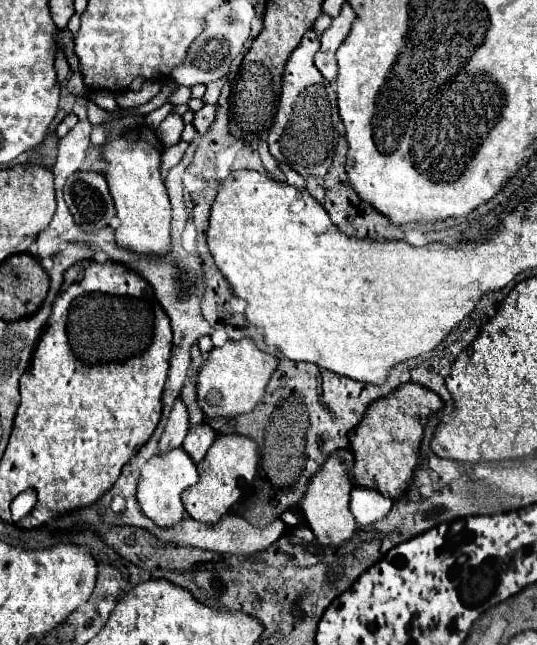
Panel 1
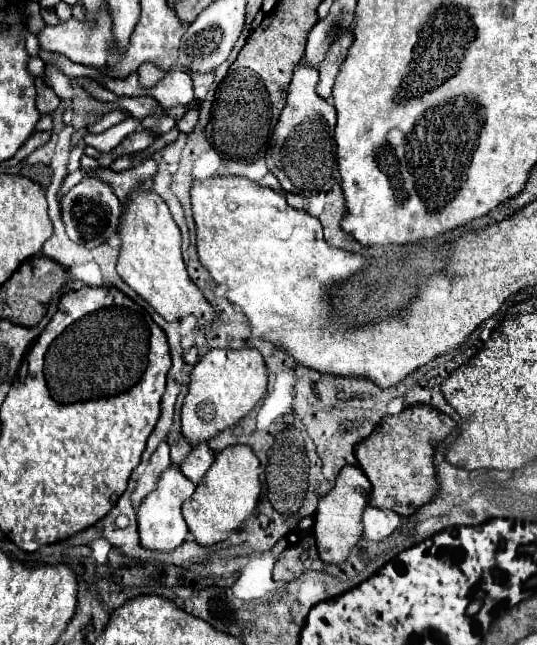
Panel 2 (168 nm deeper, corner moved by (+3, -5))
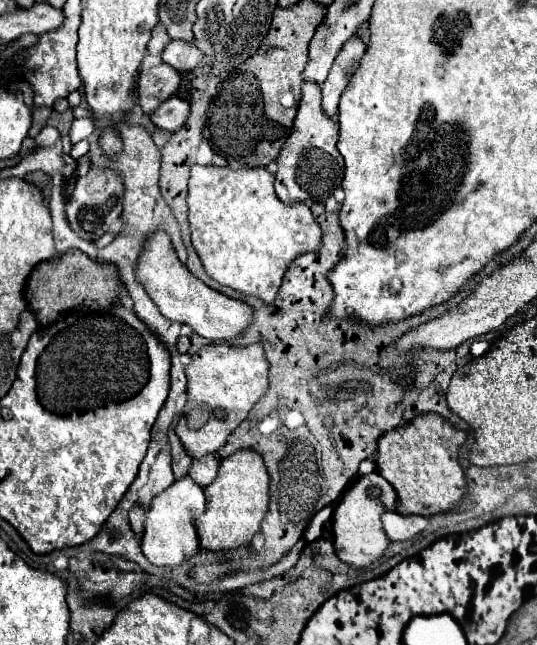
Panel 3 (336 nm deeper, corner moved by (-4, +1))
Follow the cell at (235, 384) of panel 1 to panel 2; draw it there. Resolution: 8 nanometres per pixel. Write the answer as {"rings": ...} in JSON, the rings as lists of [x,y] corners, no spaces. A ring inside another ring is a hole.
{"rings":[[[241,348],[241,350],[209,350],[193,366],[189,394],[185,396],[181,408],[181,432],[183,438],[197,446],[211,440],[225,428],[237,424],[245,414],[249,414],[255,404],[267,392],[267,370],[259,350]]]}

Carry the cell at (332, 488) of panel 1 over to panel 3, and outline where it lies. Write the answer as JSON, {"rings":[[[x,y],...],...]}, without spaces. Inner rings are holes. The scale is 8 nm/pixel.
{"rings":[[[372,472],[366,476],[356,476],[352,480],[352,484],[346,488],[346,492],[342,494],[342,498],[332,514],[336,556],[354,568],[364,568],[370,562],[378,560],[390,542],[382,530],[380,516],[382,516],[382,512],[394,510],[394,504],[396,504],[394,488],[378,472]]]}

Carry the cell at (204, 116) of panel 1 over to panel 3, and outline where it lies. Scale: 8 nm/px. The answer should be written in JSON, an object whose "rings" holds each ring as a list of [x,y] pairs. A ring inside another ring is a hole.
{"rings":[[[172,96],[168,102],[164,102],[164,106],[160,106],[158,114],[156,114],[156,116],[150,116],[150,118],[152,118],[152,122],[154,122],[158,128],[176,132],[178,126],[186,124],[188,116],[190,116],[190,106],[188,106],[188,102]]]}

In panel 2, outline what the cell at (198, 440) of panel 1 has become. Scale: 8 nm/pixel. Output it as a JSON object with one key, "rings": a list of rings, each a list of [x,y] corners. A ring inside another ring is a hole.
{"rings":[[[199,444],[195,446],[189,456],[183,460],[181,464],[181,472],[183,476],[187,476],[191,482],[199,484],[201,478],[205,476],[205,472],[209,470],[209,466],[213,464],[215,460],[215,452],[207,446],[207,444]]]}

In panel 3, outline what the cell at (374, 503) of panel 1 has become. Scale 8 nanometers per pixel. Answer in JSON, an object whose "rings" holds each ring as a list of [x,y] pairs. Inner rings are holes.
{"rings":[[[386,512],[382,514],[382,526],[390,540],[408,540],[420,534],[428,520],[424,516],[402,516],[398,512]]]}

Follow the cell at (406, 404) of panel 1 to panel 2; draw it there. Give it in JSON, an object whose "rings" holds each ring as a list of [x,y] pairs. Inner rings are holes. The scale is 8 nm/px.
{"rings":[[[411,406],[411,408],[405,408],[397,416],[383,418],[379,428],[369,438],[365,438],[363,442],[359,442],[355,446],[355,456],[357,456],[359,468],[365,472],[365,476],[373,484],[371,506],[381,508],[381,510],[393,510],[399,516],[411,516],[421,506],[431,502],[439,492],[439,482],[437,482],[437,476],[435,476],[435,464],[433,464],[435,446],[443,438],[447,438],[453,428],[455,428],[455,422],[447,414],[441,414],[441,412],[437,412],[435,408],[429,408],[429,406]]]}

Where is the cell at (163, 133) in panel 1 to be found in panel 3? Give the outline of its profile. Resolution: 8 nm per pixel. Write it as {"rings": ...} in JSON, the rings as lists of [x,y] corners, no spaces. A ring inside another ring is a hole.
{"rings":[[[158,64],[152,68],[144,68],[140,72],[136,92],[138,92],[138,104],[144,114],[154,114],[162,102],[166,102],[170,96],[176,94],[180,86],[180,72],[176,68]]]}

